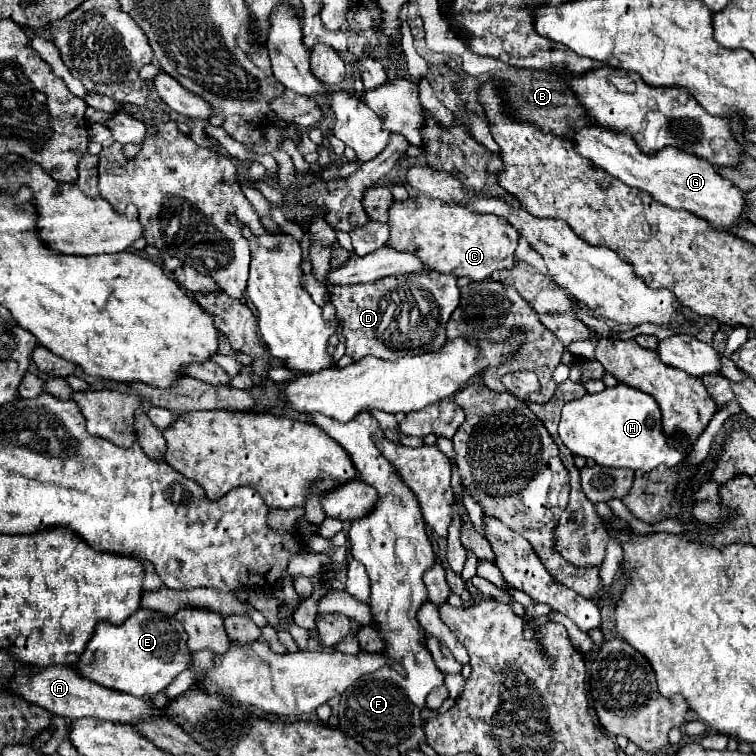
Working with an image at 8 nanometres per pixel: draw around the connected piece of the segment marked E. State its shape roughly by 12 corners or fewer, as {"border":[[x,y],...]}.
{"border":[[139,608],[101,622],[77,670],[147,698],[189,668],[187,632]]}

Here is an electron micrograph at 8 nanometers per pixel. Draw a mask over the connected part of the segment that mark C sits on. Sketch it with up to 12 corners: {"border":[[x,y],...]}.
{"border":[[411,196],[389,246],[471,282],[511,270],[517,232],[497,216]]}

